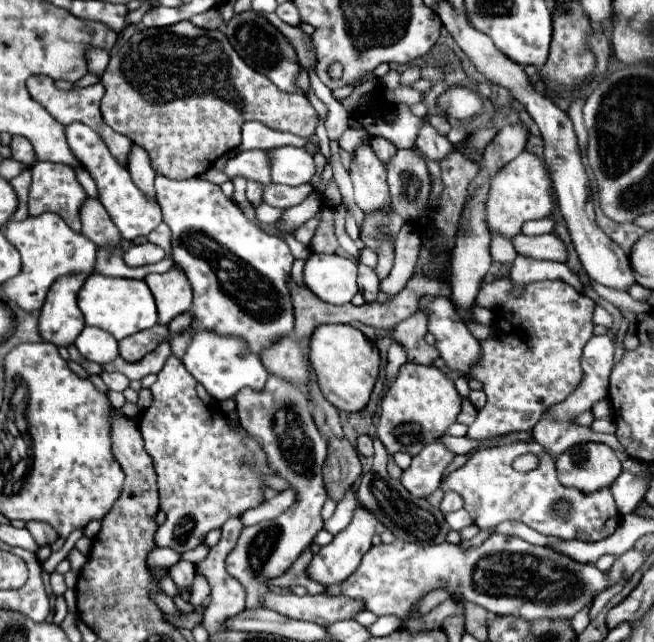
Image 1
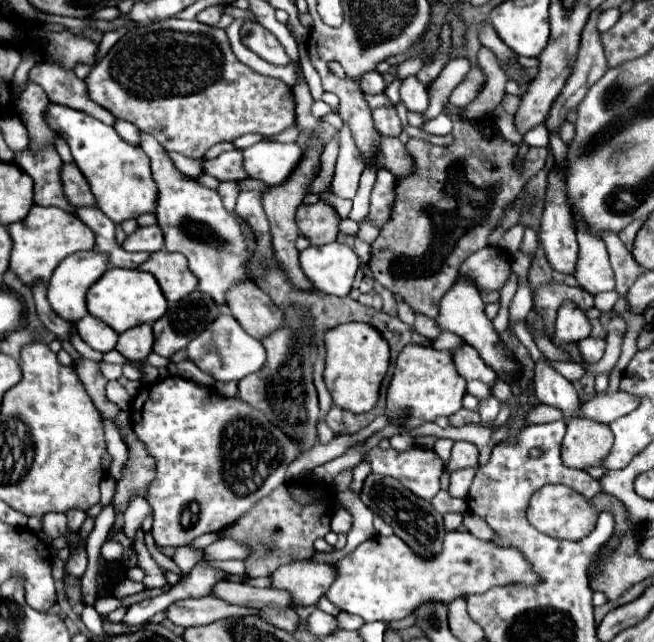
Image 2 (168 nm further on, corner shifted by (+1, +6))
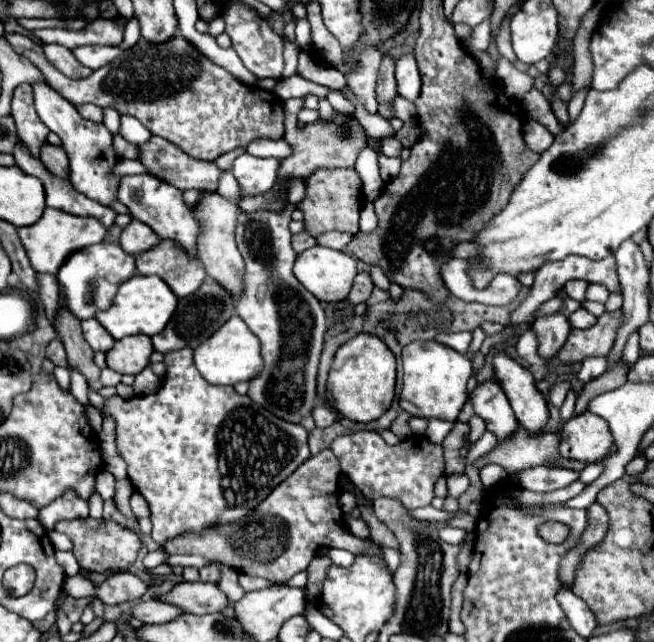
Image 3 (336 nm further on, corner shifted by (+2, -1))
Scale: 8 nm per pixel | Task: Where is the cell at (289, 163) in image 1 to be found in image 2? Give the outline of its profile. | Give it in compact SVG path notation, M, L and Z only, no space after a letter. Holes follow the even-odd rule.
M258 142L246 148L242 154L246 172L270 186L284 184L304 158L302 148L294 142Z

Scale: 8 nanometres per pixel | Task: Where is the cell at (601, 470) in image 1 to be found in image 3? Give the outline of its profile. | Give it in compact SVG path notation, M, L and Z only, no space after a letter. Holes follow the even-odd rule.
M585 411L581 415L573 415L565 423L559 451L565 459L593 463L603 459L611 445L613 435L605 419L591 411Z

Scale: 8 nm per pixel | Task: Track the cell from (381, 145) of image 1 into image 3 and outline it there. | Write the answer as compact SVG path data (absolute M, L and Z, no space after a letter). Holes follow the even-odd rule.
M389 53L383 55L375 91L377 91L377 101L379 101L379 115L383 115L385 119L391 119L393 111L389 103L397 93L397 83L395 83L395 61Z

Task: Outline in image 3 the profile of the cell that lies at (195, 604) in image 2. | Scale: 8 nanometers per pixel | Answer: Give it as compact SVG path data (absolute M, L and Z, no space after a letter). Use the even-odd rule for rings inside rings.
M157 599L141 601L129 613L131 613L131 617L135 617L143 623L167 623L169 619L175 619L177 615L181 615L181 611L177 607L167 605L167 603L159 603Z

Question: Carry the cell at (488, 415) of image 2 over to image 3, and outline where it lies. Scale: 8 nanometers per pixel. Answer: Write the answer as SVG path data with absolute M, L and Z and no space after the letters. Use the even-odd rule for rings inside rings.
M485 431L485 435L469 449L469 457L467 457L467 463L475 463L479 457L483 457L483 455L487 455L493 447L497 445L497 439L493 439L491 435L489 435L489 431Z

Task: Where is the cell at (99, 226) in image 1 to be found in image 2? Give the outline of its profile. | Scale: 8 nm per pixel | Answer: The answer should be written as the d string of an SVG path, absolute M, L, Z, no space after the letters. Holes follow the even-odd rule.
M64 164L62 166L62 182L64 182L64 194L72 206L76 206L76 208L92 206L92 204L96 206L94 194L90 192L90 184L82 176L82 172L78 172L78 166Z

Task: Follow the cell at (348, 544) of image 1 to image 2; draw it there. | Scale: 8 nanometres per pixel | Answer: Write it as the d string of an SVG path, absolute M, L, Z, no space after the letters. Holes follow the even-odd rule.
M314 558L284 564L272 574L272 586L288 590L298 608L316 604L326 594L334 580L336 580L334 564L316 562Z

